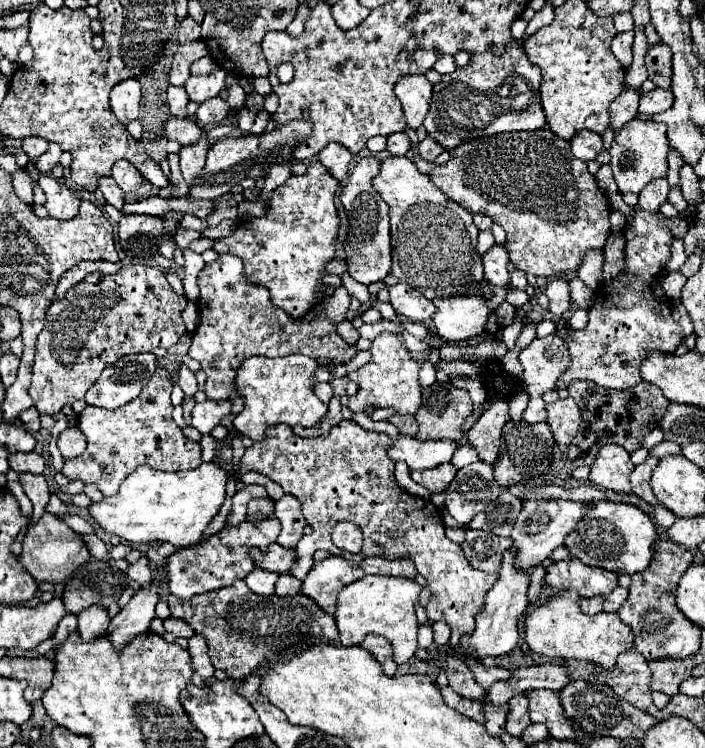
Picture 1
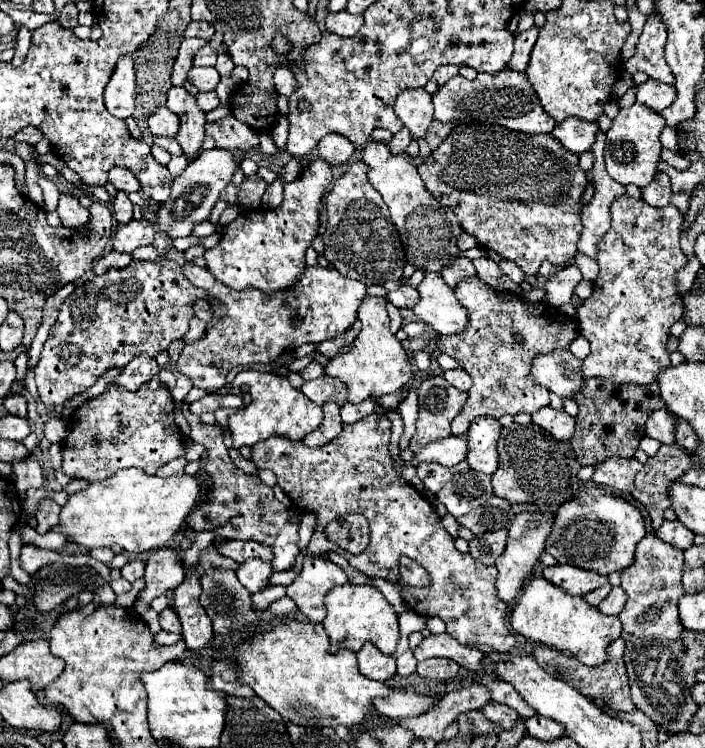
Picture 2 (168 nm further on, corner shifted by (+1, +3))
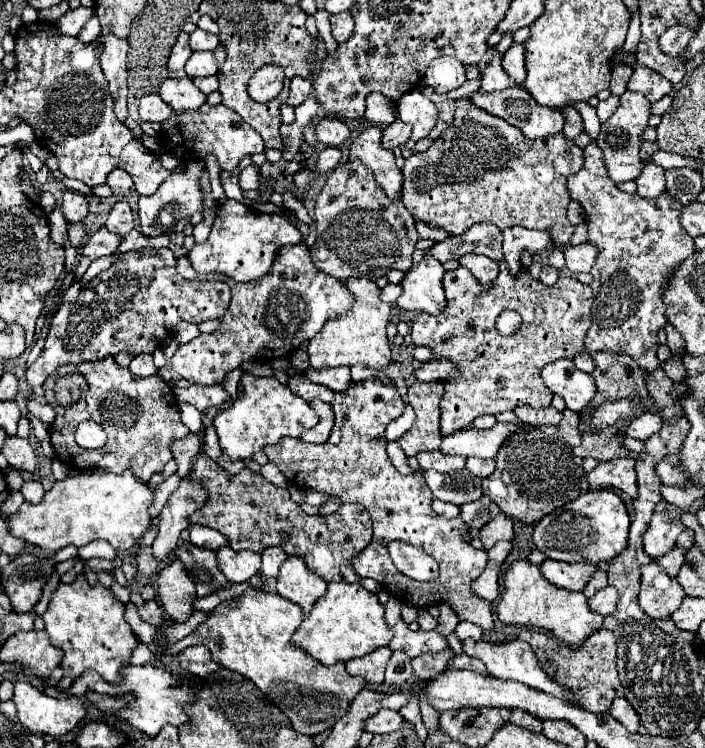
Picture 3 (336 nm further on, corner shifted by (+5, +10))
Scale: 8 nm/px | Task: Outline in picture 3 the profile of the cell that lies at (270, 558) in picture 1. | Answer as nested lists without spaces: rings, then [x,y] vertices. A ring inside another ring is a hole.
[[[190,524],[190,542],[198,548],[208,548],[208,550],[218,550],[222,546],[228,544],[228,538],[222,536],[220,532],[208,528],[208,526],[200,526],[200,524]]]

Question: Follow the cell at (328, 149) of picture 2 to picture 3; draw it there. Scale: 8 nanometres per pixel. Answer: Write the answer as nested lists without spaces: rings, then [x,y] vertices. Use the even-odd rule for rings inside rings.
[[[326,116],[316,124],[316,138],[326,146],[338,146],[348,140],[348,126],[336,116]]]

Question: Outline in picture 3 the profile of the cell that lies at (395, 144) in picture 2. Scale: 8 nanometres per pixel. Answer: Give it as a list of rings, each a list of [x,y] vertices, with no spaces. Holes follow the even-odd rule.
[[[396,120],[392,124],[388,124],[384,128],[384,134],[382,134],[382,148],[398,148],[398,146],[404,146],[408,140],[410,140],[410,124],[404,124],[402,120]]]

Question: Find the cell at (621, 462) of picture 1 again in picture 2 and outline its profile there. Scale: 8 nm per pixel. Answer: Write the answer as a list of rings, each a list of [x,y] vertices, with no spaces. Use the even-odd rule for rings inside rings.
[[[608,457],[604,463],[596,465],[592,481],[598,485],[614,487],[622,493],[630,493],[634,487],[634,477],[644,465],[638,459],[620,459],[620,457]]]

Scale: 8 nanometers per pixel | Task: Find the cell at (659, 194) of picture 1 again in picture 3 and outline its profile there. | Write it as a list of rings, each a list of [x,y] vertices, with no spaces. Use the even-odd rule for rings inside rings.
[[[646,164],[640,172],[640,176],[636,178],[638,184],[638,194],[642,198],[656,198],[666,190],[664,184],[664,168],[656,166],[656,164]]]

